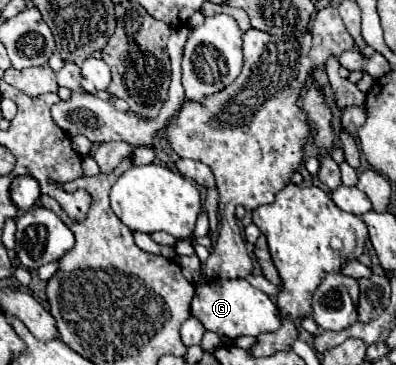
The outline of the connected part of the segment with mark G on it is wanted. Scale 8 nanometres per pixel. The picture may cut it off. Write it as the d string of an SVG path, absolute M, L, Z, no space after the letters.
M224 279L224 281L210 281L210 283L196 283L196 295L190 305L190 313L202 323L206 331L214 331L218 335L236 339L242 335L260 335L266 331L276 331L280 327L280 319L276 315L274 301L254 289L246 279Z

